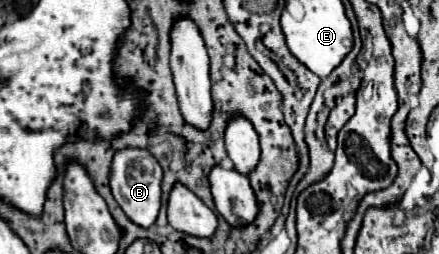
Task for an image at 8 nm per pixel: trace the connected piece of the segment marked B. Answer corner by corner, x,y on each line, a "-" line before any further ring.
123,148
117,150
111,162
111,176
109,186
113,192
113,198
123,208
123,212
139,226
151,226
157,218
159,206
161,206
161,178
163,170
159,162
153,158
153,154
145,148

